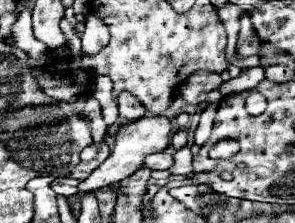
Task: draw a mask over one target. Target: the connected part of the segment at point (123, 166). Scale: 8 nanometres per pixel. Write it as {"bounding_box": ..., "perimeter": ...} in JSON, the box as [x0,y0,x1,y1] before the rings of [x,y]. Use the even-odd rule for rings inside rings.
{"bounding_box":[77,116,172,193],"perimeter":[[[165,116],[156,117],[143,117],[139,121],[133,121],[133,123],[127,123],[127,125],[121,125],[115,133],[115,147],[111,151],[111,155],[85,179],[77,185],[77,189],[81,193],[87,193],[87,191],[97,191],[113,181],[123,181],[127,179],[131,173],[135,173],[141,165],[143,165],[143,159],[151,153],[159,153],[159,151],[165,151],[169,147],[169,140],[172,134],[172,125],[170,120]]]}

